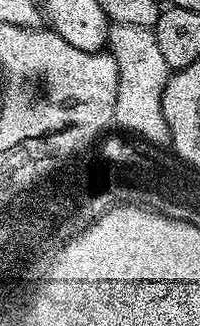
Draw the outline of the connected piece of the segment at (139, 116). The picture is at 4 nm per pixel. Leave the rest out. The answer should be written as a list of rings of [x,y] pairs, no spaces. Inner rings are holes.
[[[135,23],[110,24],[107,49],[119,67],[119,91],[115,95],[113,112],[116,128],[126,129],[129,135],[136,135],[142,142],[168,146],[169,129],[161,114],[161,96],[171,70],[167,59],[163,59],[156,32],[150,27],[135,27]]]

